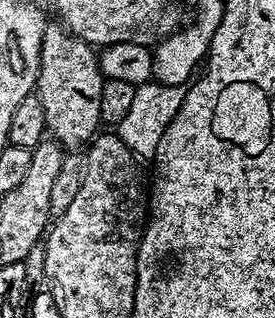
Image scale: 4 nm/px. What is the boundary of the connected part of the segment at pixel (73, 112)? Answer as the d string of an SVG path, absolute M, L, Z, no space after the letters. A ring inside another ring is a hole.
M61 24L47 25L42 31L36 93L40 96L40 104L44 104L49 137L67 151L74 152L85 147L99 133L103 125L100 116L103 81L95 47Z

